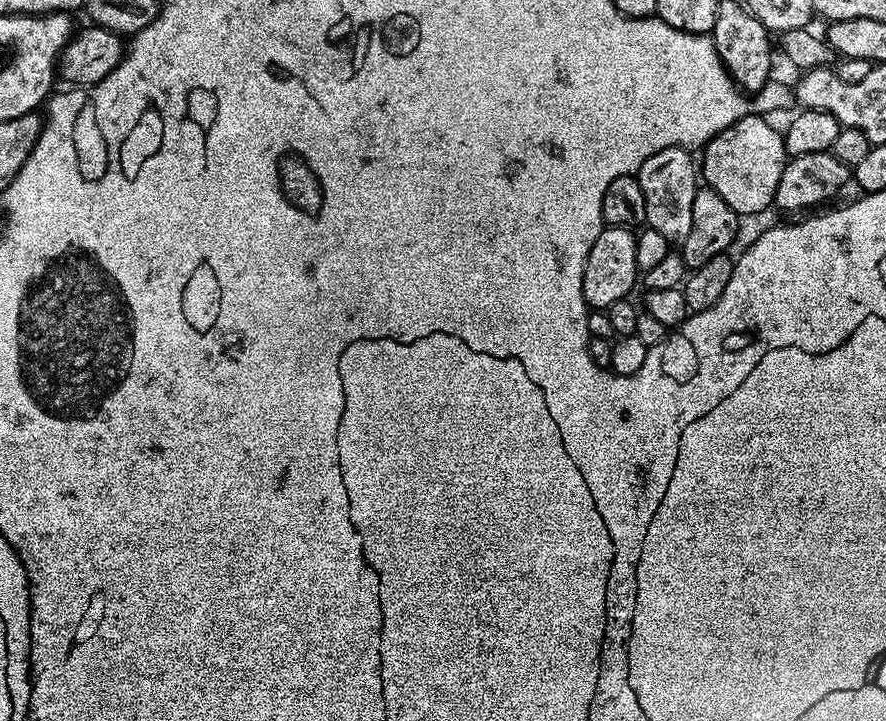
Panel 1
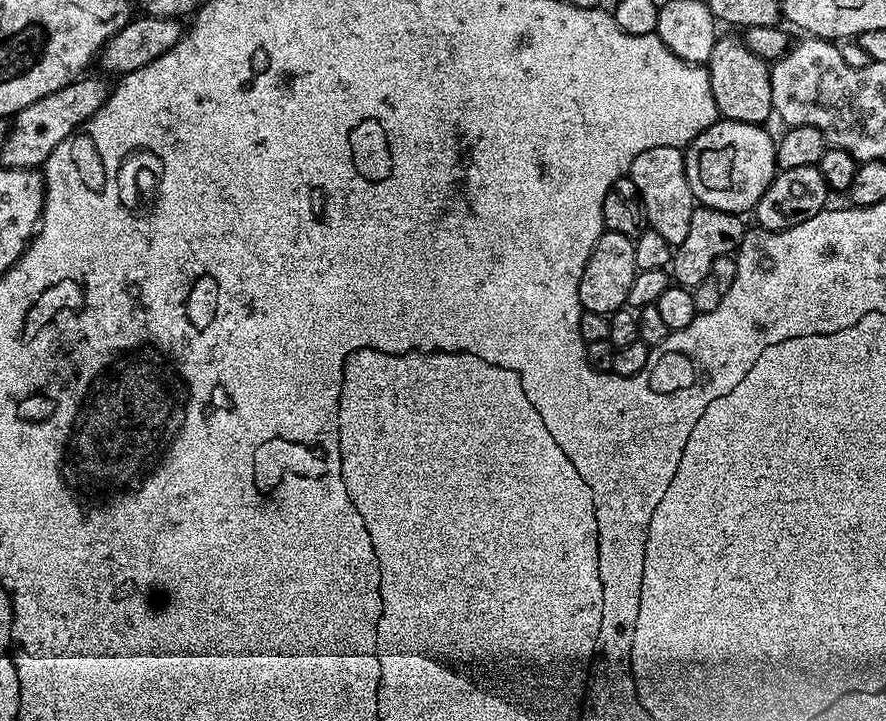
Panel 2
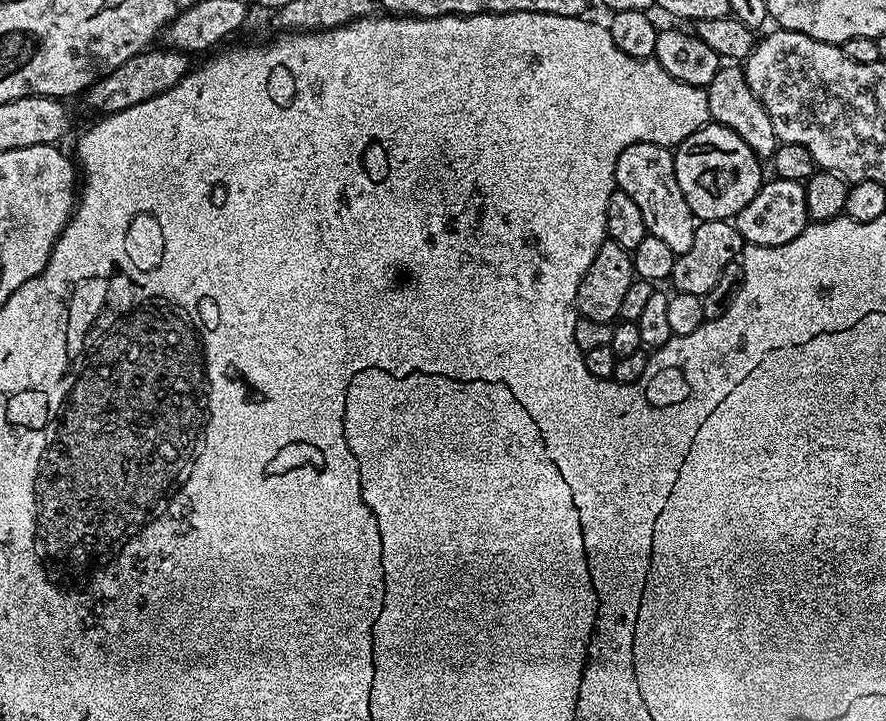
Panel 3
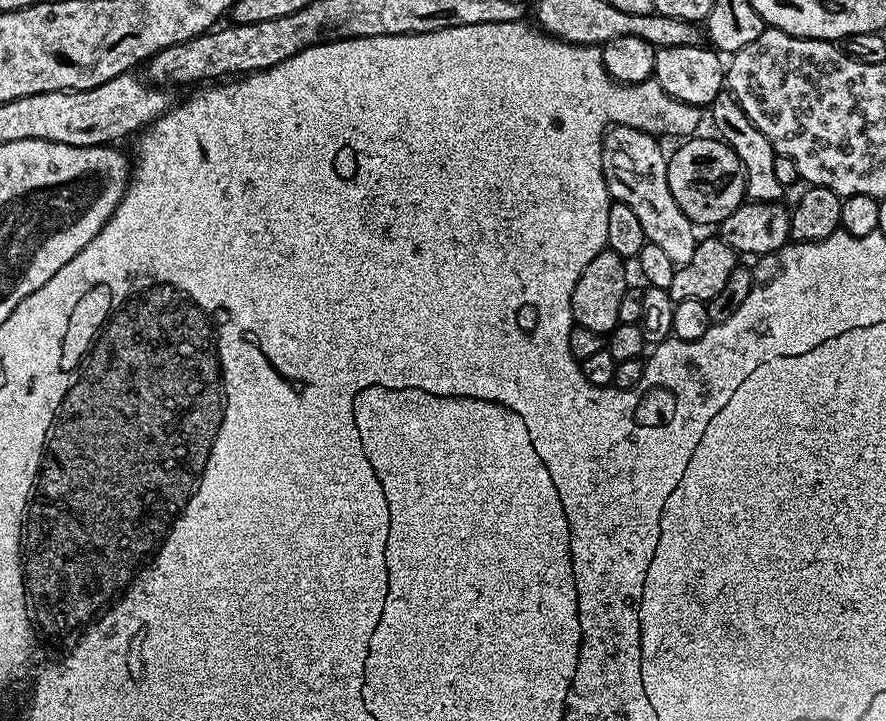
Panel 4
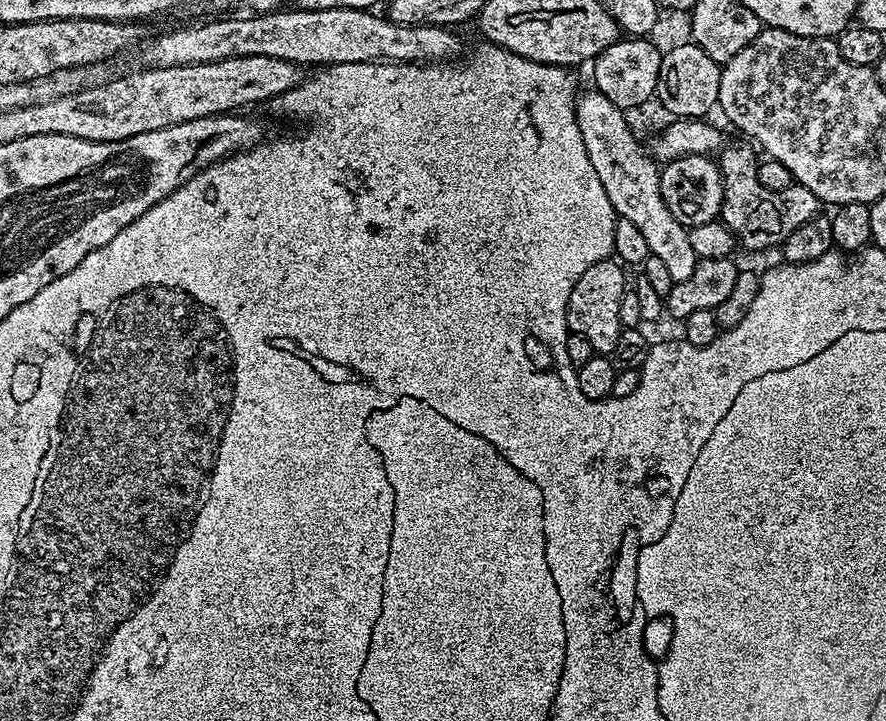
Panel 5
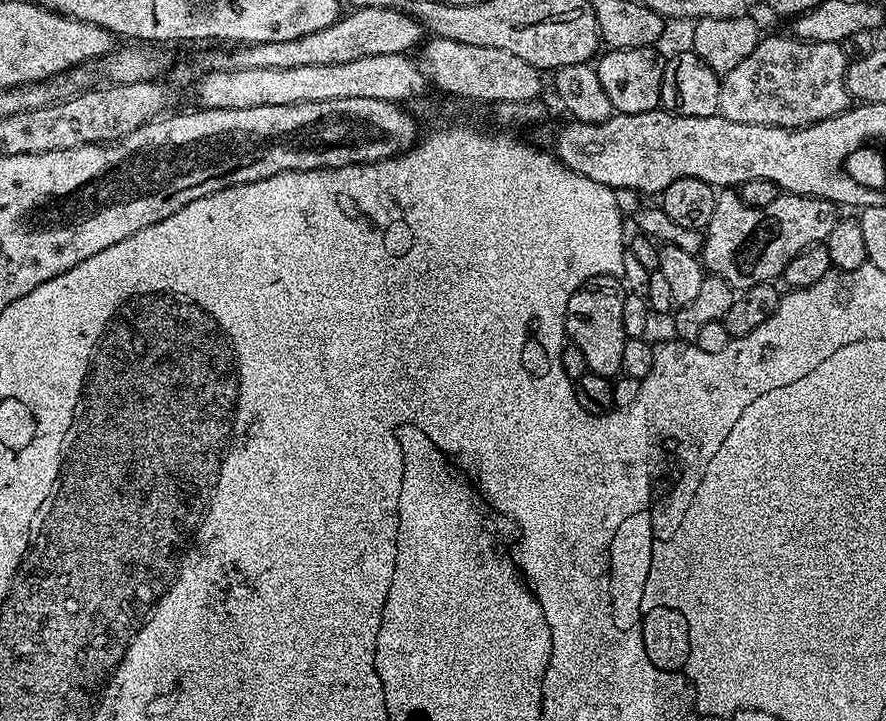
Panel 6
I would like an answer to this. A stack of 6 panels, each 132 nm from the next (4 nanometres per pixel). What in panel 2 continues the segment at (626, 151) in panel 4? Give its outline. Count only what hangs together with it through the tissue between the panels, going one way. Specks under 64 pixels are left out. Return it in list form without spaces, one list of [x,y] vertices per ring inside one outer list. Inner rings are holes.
[[[658,146],[638,154],[630,169],[630,183],[636,187],[636,194],[644,206],[647,227],[658,230],[658,234],[673,246],[686,242],[686,234],[690,234],[694,197],[686,178],[684,152],[670,146]]]

